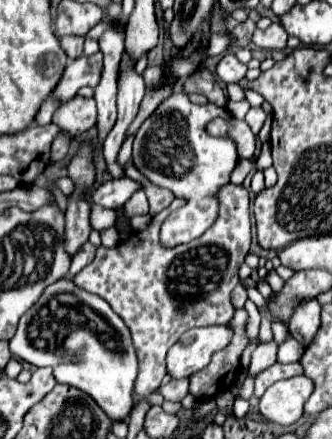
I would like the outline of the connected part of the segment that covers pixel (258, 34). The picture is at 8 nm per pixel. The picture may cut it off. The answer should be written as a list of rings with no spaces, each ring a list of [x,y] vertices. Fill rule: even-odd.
[[[272,23],[266,31],[256,29],[252,35],[252,43],[262,49],[286,49],[288,33],[280,23]]]

